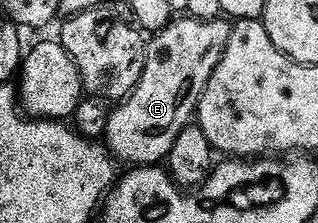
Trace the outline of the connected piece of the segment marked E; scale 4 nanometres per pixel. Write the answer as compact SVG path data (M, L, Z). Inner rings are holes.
M174 19L162 33L156 34L148 42L145 54L143 75L131 96L116 106L117 110L109 113L109 122L103 138L110 154L125 167L157 167L168 158L171 147L179 135L197 116L197 105L201 102L207 83L211 83L211 75L215 75L215 67L223 59L223 51L227 51L227 39L231 28L225 19L216 21L196 21L194 19Z

